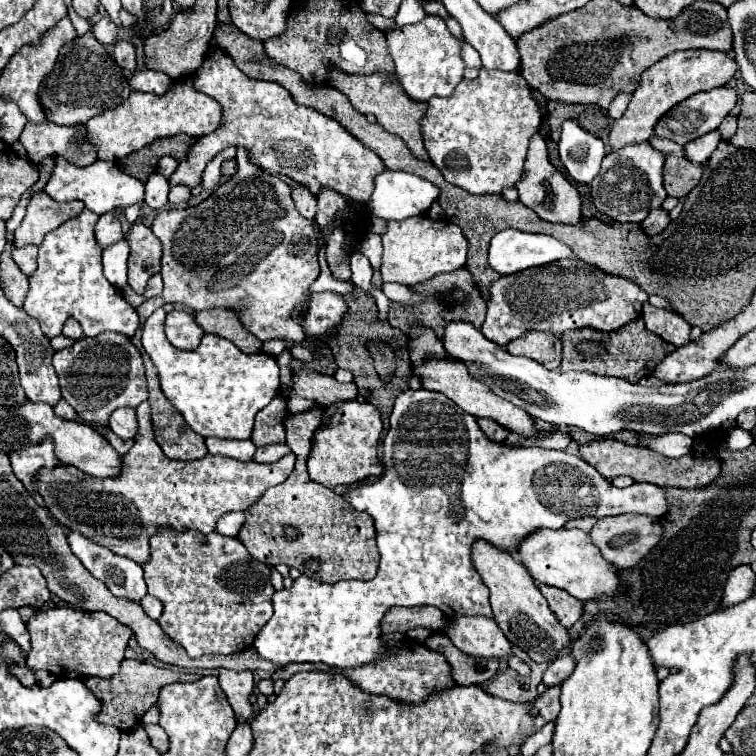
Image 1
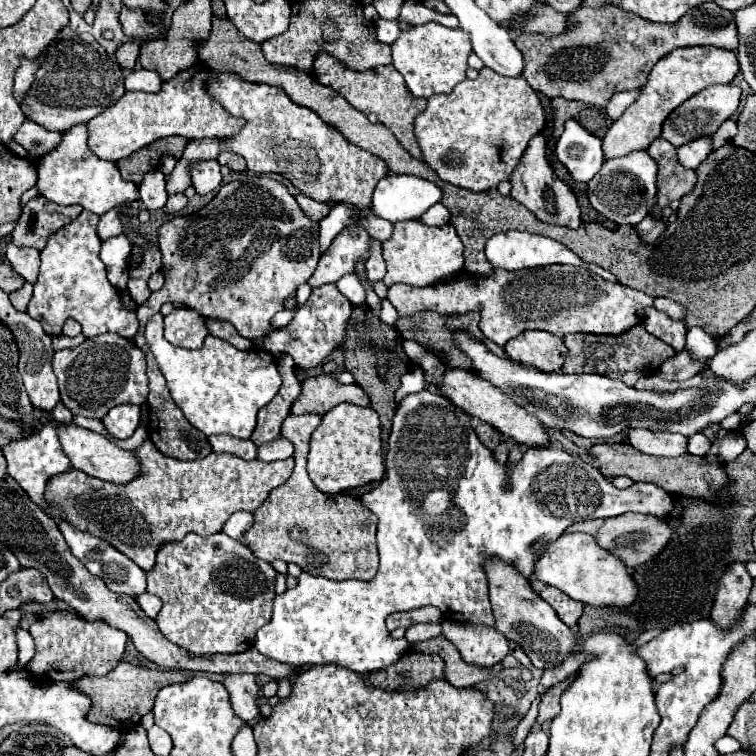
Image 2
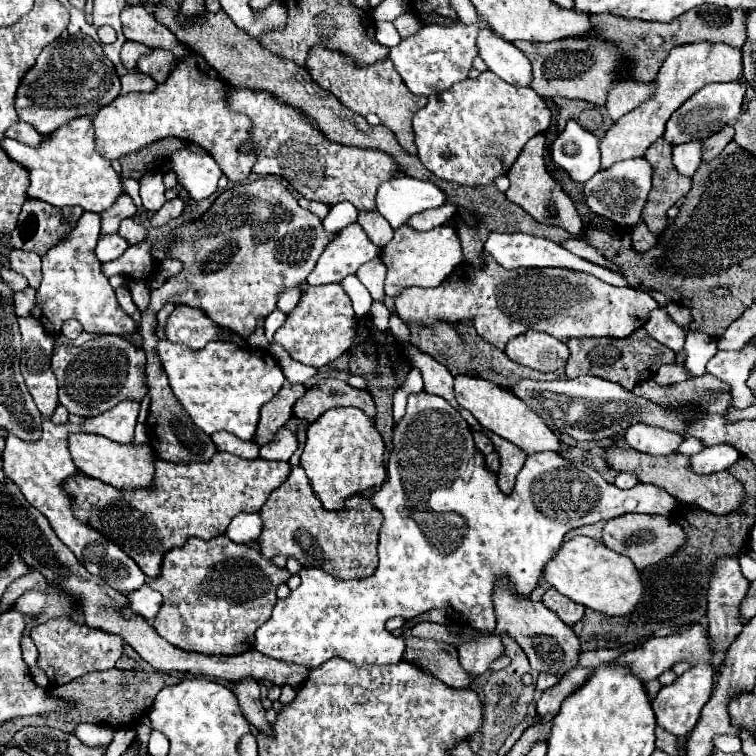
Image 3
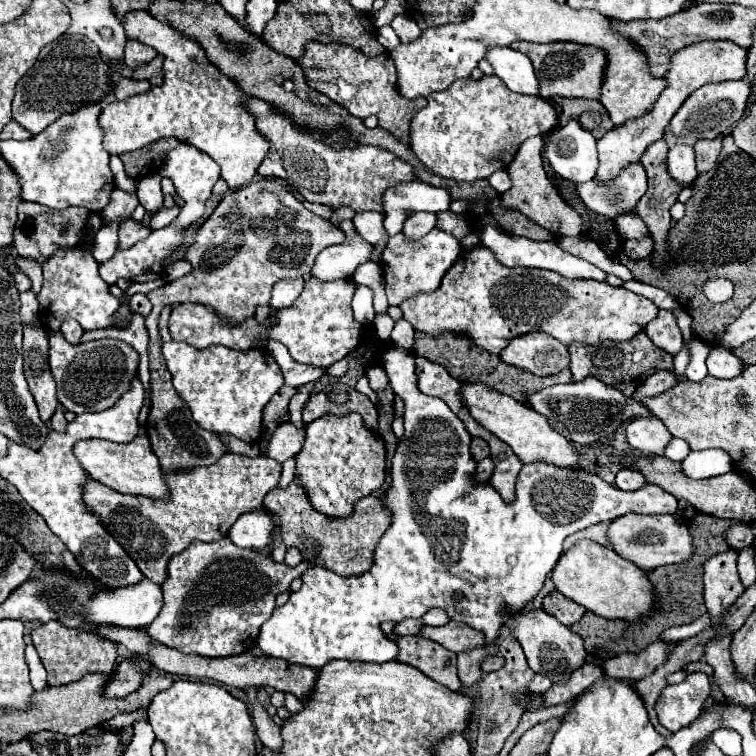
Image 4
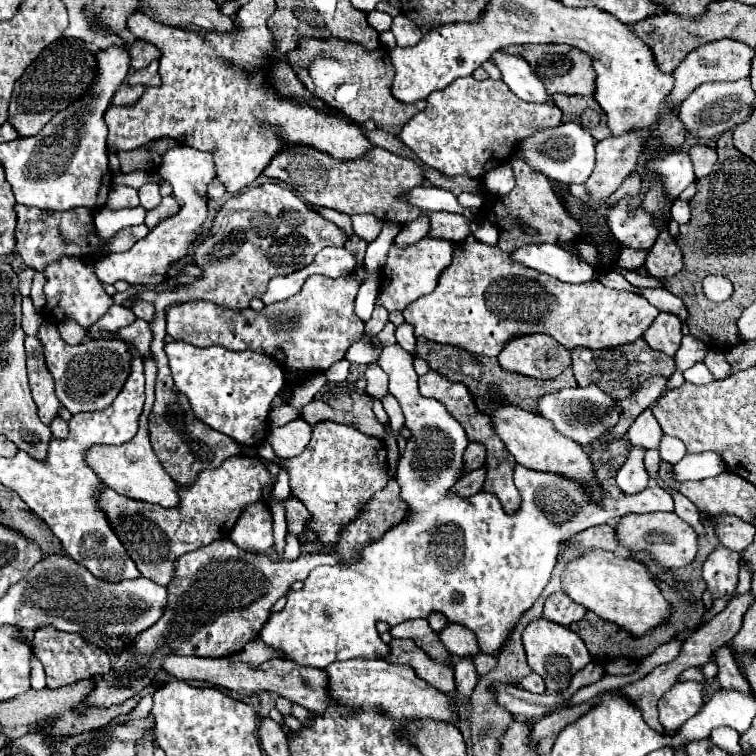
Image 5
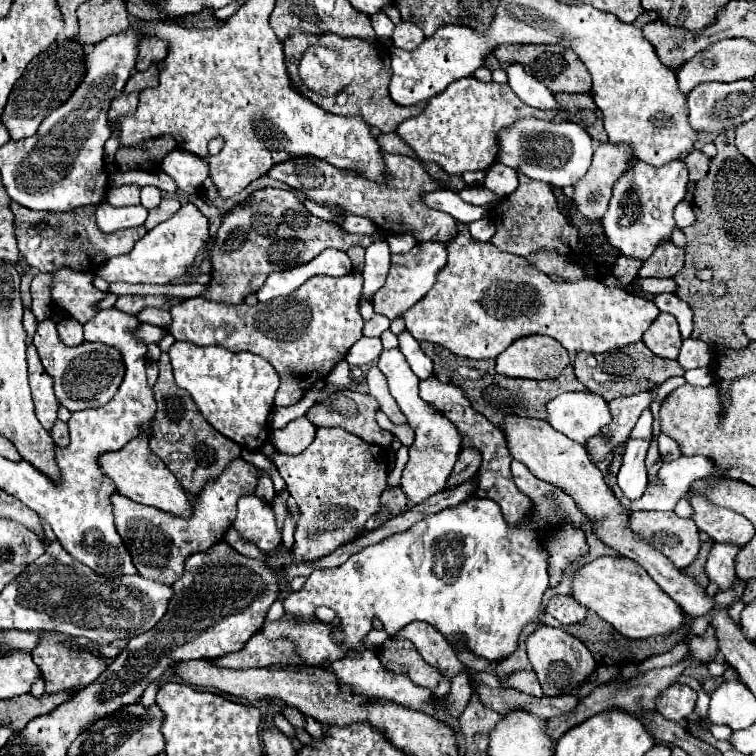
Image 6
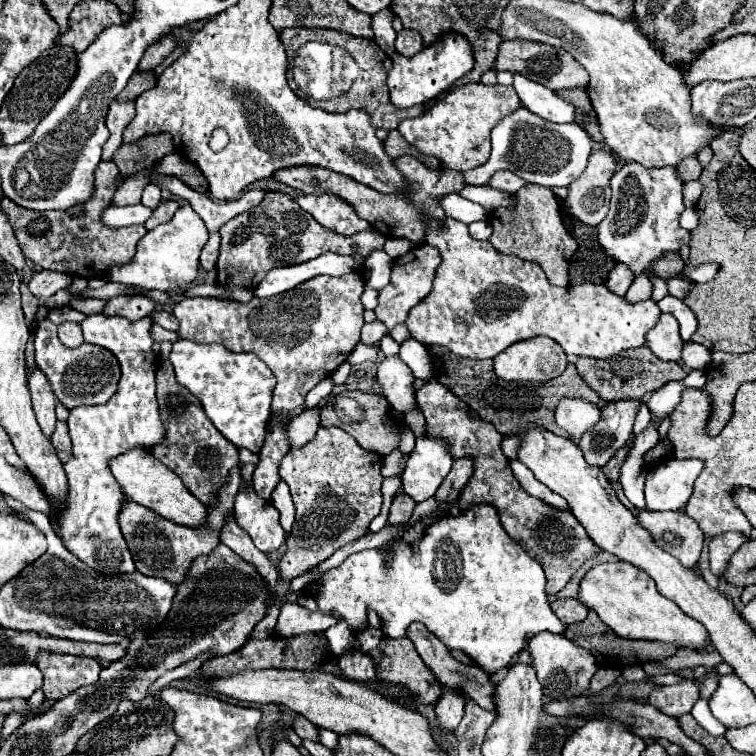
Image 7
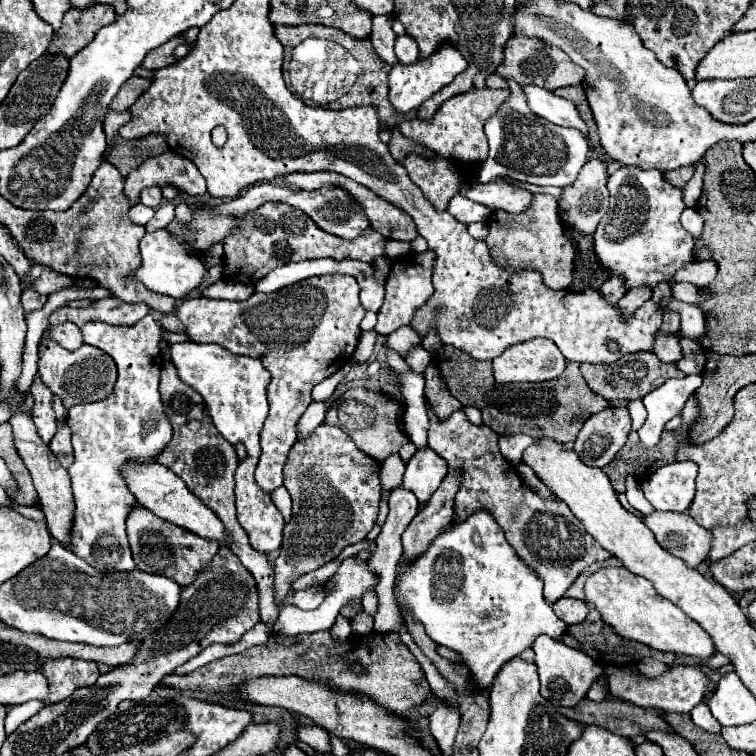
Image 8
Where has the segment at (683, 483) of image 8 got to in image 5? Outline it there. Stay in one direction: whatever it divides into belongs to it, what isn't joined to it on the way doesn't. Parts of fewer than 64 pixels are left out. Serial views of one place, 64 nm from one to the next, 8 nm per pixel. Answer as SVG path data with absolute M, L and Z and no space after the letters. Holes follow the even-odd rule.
M398 344L384 346L384 350L382 350L382 354L380 354L380 358L378 358L378 366L386 372L389 379L389 392L398 402L400 402L402 412L404 412L404 418L406 418L406 426L408 426L410 432L412 432L412 438L408 440L406 452L402 454L402 458L400 458L400 462L398 462L398 470L396 470L396 482L398 482L400 488L402 488L400 494L402 494L402 498L404 498L404 500L408 502L408 506L410 506L410 514L406 514L408 522L400 522L398 526L390 528L380 540L372 542L372 546L362 548L360 560L354 562L352 566L318 566L318 568L314 568L312 574L304 580L304 588L302 588L302 590L298 590L298 592L290 590L290 592L288 592L288 596L286 596L288 602L286 602L284 610L278 612L278 614L272 614L272 616L268 618L268 622L264 624L264 628L262 628L262 632L260 632L260 638L262 638L268 646L278 648L278 650L284 650L286 656L288 656L290 660L298 662L298 664L314 666L314 668L326 668L326 666L332 664L334 660L348 660L348 658L358 658L358 656L362 656L362 658L384 658L386 652L389 652L389 648L388 644L384 643L381 638L378 638L378 630L376 630L376 622L378 622L378 620L384 620L390 628L394 628L396 624L406 622L406 620L410 620L410 618L428 618L432 612L442 614L442 616L448 620L448 624L462 624L462 626L466 626L468 630L472 630L472 632L476 634L476 638L478 638L478 648L480 648L480 652L484 652L484 654L496 654L496 652L502 650L502 646L508 642L512 630L516 628L516 624L518 624L518 620L522 618L522 614L524 614L526 610L532 608L532 604L540 598L544 586L550 582L550 574L552 574L552 570L554 570L554 566L556 566L556 556L558 556L558 550L560 550L560 544L564 542L564 538L568 540L570 536L574 536L574 534L578 534L578 532L582 532L582 530L586 530L586 528L590 528L590 526L610 524L610 522L614 522L616 518L622 518L622 516L626 516L626 514L630 514L630 512L642 512L642 514L644 514L644 512L656 512L656 510L662 510L662 512L672 512L672 510L674 510L674 500L672 500L670 490L664 490L664 488L660 488L658 484L648 486L648 488L646 488L644 492L640 492L640 494L622 496L622 498L614 498L612 494L604 492L602 504L596 506L596 504L592 504L592 502L588 500L588 492L586 492L582 486L576 486L576 482L572 482L572 480L568 480L568 478L560 478L560 476L556 476L556 474L540 474L540 472L528 470L528 468L524 468L524 466L518 463L514 470L514 483L520 492L522 503L520 510L518 510L516 514L506 514L506 512L502 510L502 506L500 506L500 502L496 500L494 494L478 492L478 494L474 494L472 498L458 498L456 494L448 494L450 488L454 486L454 482L462 476L462 474L460 474L460 462L462 462L462 454L464 454L464 450L466 450L466 446L468 446L466 432L462 430L462 426L448 414L448 410L446 410L438 400L420 396L420 392L418 392L418 376L416 376L414 366L412 366L412 356L410 356L406 350L402 350ZM702 452L702 454L686 454L678 463L673 465L675 480L702 480L722 474L724 462L716 452Z

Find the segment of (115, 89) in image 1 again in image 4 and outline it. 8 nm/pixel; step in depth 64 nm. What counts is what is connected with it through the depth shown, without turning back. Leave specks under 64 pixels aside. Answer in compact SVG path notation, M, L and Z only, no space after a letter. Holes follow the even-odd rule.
M70 34L56 38L52 44L42 48L36 64L18 80L16 96L12 100L12 120L26 128L30 134L40 134L50 122L60 118L60 114L76 110L76 106L86 106L88 102L100 102L102 98L110 98L114 84L108 84L106 70L108 70L106 62L100 58L100 52L96 50L96 46L92 46L92 42L88 42L88 38L84 36L76 38Z

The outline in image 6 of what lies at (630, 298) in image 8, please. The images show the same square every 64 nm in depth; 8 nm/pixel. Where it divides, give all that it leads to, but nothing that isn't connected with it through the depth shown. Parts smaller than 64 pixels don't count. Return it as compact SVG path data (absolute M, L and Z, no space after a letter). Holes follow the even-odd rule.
M664 242L664 246L660 246L660 250L656 250L656 254L652 254L652 258L648 258L648 262L642 264L638 276L672 278L682 270L682 266L684 266L684 250L674 246L672 242Z

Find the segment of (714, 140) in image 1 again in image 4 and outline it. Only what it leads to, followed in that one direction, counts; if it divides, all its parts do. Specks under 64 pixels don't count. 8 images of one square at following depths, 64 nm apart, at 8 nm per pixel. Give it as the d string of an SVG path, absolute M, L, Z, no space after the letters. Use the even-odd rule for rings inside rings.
M678 144L668 150L666 166L668 166L668 174L672 176L672 180L678 182L680 186L690 186L698 176L692 146L686 146L686 144Z

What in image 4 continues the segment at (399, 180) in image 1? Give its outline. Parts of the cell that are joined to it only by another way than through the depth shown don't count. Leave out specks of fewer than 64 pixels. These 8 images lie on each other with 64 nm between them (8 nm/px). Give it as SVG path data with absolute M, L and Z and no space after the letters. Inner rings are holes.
M420 180L400 184L392 190L384 192L384 228L388 238L398 234L404 226L404 220L408 218L406 212L424 210L424 212L442 212L448 210L452 204L452 198L448 190L434 188L430 184L424 184Z

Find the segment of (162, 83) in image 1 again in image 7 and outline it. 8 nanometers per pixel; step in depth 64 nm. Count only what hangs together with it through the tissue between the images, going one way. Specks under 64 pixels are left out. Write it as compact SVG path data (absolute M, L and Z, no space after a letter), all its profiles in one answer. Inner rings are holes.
M112 102L108 116L106 116L106 128L110 130L110 138L104 144L102 160L110 160L114 150L122 144L122 130L128 126L128 122L134 118L134 102Z

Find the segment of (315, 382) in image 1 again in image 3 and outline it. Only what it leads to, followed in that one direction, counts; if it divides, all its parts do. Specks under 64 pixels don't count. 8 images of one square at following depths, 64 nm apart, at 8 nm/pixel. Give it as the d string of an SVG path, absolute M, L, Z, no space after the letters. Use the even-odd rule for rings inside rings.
M332 378L332 386L314 386L314 388L310 388L294 404L294 414L300 420L314 422L326 410L340 408L340 406L354 406L354 408L364 410L364 414L370 416L370 418L376 416L376 408L374 408L370 392L362 392L358 388L352 388L348 382L336 380L336 378Z

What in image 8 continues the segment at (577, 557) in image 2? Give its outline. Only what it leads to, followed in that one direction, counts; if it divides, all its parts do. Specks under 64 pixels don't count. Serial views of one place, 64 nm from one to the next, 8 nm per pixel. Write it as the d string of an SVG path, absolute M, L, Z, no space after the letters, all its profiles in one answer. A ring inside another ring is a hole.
M624 566L600 568L586 580L586 602L600 610L604 622L608 622L620 636L646 644L660 652L672 652L678 656L692 656L698 660L710 660L716 652L712 638L704 628L686 616L676 604L664 600L654 586L636 574L630 574Z

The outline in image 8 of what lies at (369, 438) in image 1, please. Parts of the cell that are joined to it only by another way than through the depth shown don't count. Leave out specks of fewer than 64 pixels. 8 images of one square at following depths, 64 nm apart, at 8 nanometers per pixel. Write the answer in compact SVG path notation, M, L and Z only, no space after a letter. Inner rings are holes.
M320 424L310 436L306 436L304 440L298 440L292 446L288 454L288 462L284 466L284 488L292 498L292 518L290 522L284 524L280 556L276 558L276 566L274 566L274 602L276 604L284 602L296 578L316 570L328 560L338 558L346 546L362 542L366 538L366 534L372 530L378 518L378 504L380 504L378 474L380 474L380 464L368 454L360 452L352 442L352 438L336 426Z

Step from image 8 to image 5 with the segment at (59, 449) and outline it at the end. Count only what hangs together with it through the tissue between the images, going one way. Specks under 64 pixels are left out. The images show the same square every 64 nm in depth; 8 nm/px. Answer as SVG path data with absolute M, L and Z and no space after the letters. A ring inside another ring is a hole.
M56 418L52 424L50 424L50 430L52 430L52 436L54 438L68 438L68 424L62 420L62 418Z

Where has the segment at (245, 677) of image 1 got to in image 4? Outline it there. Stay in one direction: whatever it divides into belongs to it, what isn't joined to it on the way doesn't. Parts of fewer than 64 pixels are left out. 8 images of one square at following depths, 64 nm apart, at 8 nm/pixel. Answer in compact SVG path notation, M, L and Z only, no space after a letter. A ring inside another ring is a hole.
M248 690L246 692L250 704L252 704L252 720L256 726L256 736L262 742L262 746L266 746L272 752L278 752L284 744L282 736L280 736L280 726L274 724L274 720L268 716L268 712L256 702L256 690Z

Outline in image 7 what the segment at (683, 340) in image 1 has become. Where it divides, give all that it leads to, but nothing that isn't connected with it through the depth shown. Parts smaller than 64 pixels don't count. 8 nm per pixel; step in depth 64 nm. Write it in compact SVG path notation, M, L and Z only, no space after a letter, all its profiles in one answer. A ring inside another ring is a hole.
M662 314L660 322L648 332L648 348L660 358L660 360L670 360L678 362L682 354L682 338L678 334L678 322L672 314Z

